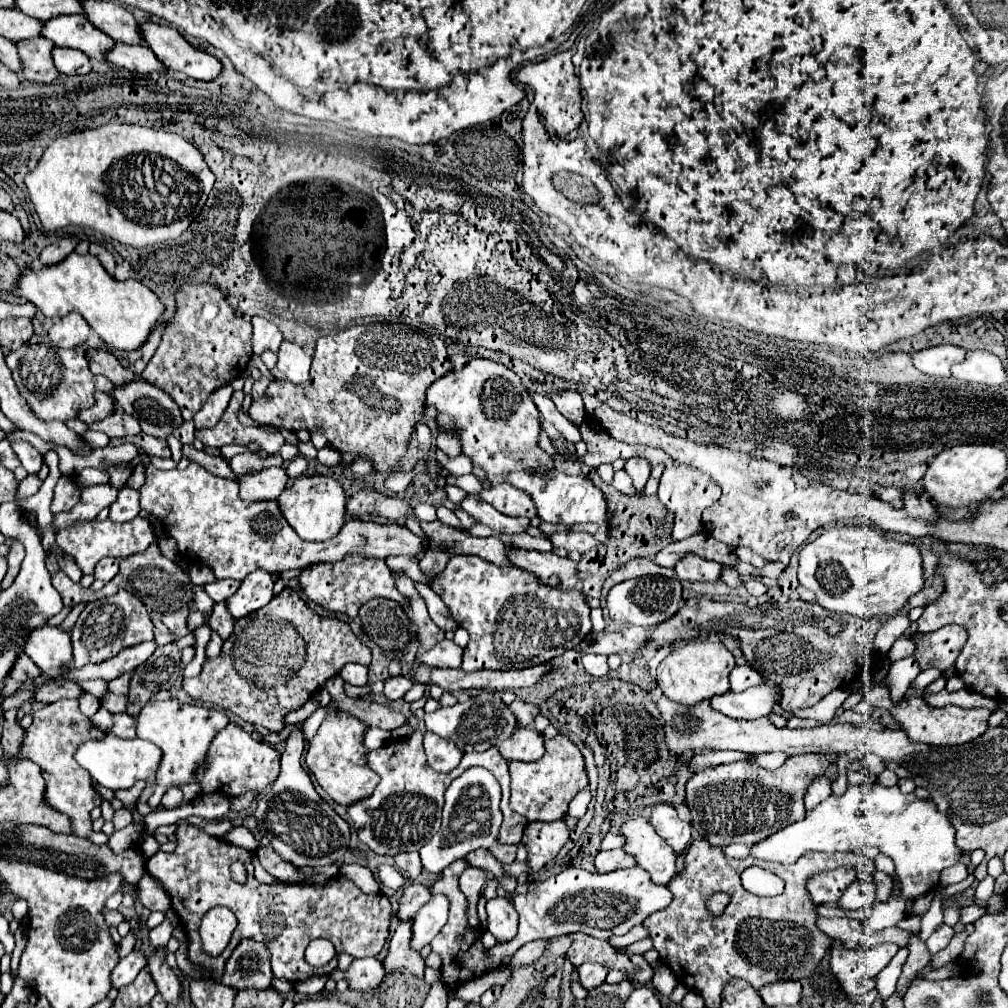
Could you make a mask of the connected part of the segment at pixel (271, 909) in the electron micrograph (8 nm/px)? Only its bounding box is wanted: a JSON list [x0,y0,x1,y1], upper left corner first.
[145,821,393,983]

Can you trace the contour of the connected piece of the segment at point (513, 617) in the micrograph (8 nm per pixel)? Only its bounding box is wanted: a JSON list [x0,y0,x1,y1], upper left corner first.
[433,555,591,671]

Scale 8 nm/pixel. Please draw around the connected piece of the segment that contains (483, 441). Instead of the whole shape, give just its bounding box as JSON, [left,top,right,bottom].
[425,359,555,485]

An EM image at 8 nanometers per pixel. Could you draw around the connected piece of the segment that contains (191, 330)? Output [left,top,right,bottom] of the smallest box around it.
[141,283,253,419]

